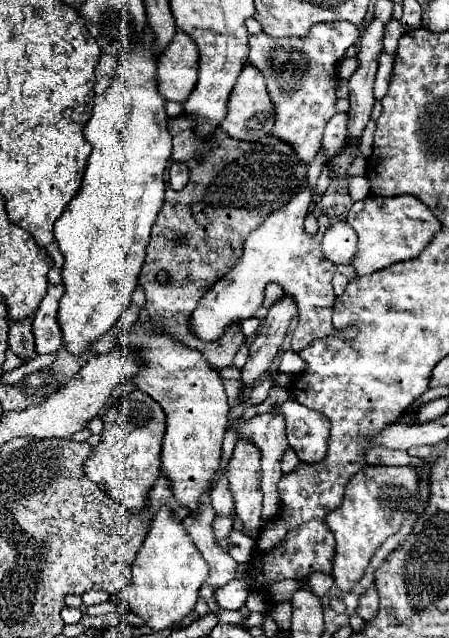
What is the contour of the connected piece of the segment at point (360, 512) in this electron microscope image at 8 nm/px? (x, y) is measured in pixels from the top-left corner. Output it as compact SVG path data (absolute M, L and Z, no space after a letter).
M365 465L347 485L343 505L327 515L327 525L335 535L337 549L333 559L335 585L349 593L363 577L373 553L383 539L401 529L401 521L409 513L417 513L421 505L419 497L419 473L415 467L385 467Z

